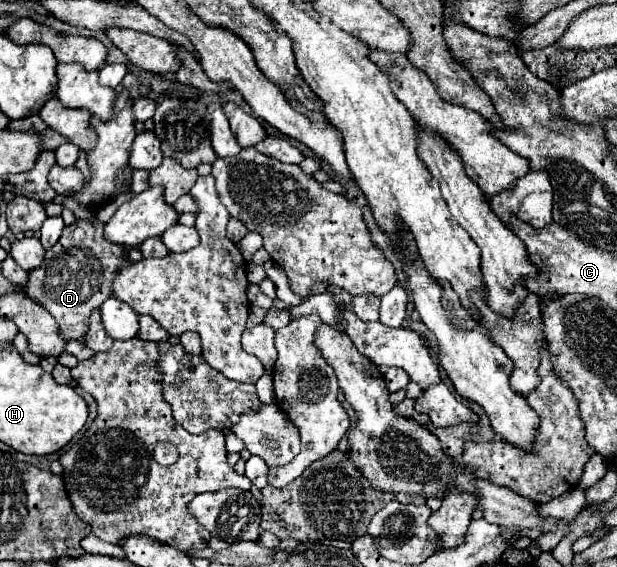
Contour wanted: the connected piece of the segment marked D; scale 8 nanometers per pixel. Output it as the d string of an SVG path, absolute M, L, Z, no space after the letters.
M97 218L79 220L63 230L61 240L45 254L43 264L29 272L25 294L51 312L65 340L79 340L89 324L89 312L111 296L113 272L125 256L121 246L103 238L103 222Z

